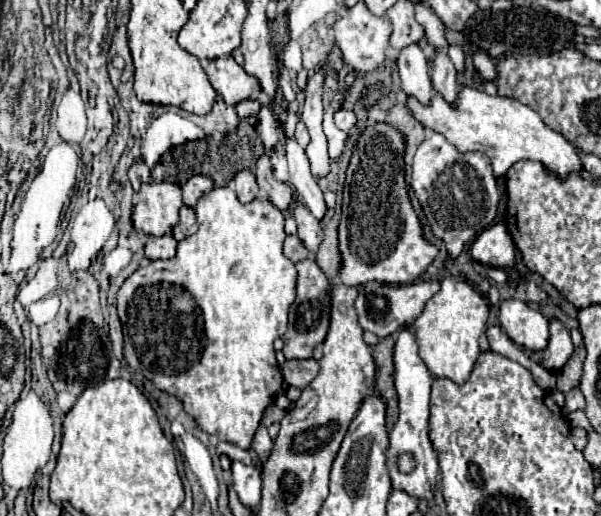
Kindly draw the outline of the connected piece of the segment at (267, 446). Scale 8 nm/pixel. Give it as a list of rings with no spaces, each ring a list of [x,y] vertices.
[[[260,426],[260,428],[258,428],[258,434],[254,434],[252,448],[254,448],[254,452],[258,454],[260,462],[266,462],[268,456],[272,454],[272,450],[274,450],[274,442],[272,442],[272,438],[270,438],[266,426]]]

